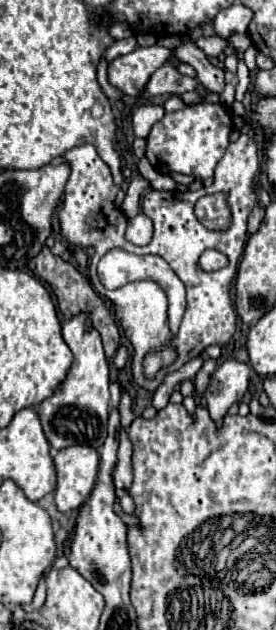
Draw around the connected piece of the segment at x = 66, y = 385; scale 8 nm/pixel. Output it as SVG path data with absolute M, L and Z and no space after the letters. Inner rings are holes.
M81 311L63 321L63 339L73 351L73 365L67 377L57 385L55 393L39 403L35 411L51 447L63 449L73 443L81 443L99 449L107 435L109 415L109 365L103 353L101 335L97 335L97 329L89 323L89 313Z

